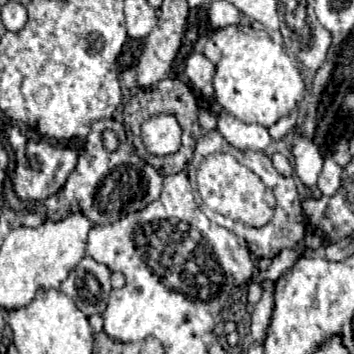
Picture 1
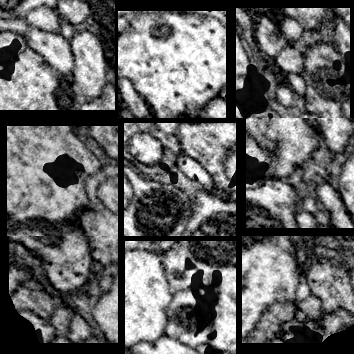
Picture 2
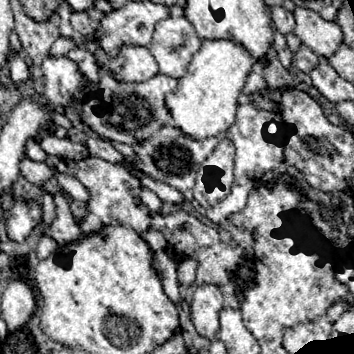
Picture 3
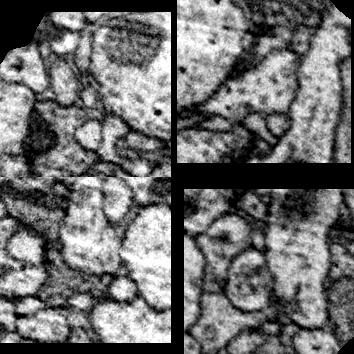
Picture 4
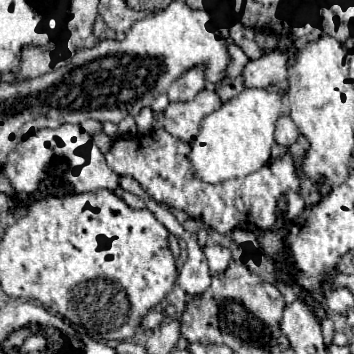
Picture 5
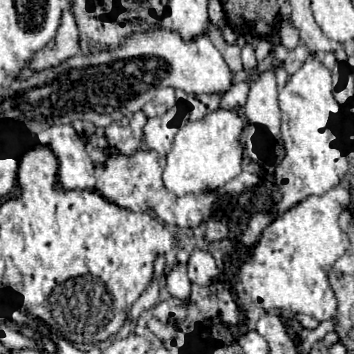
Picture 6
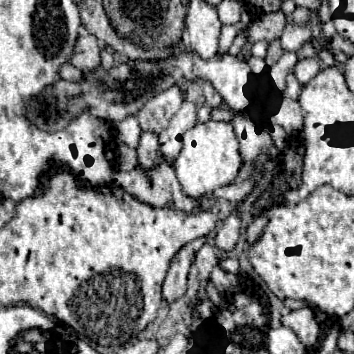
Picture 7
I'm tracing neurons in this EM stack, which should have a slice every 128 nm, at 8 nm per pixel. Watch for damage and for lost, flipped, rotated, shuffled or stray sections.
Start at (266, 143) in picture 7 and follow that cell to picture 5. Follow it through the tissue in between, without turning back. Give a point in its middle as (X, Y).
(287, 133)

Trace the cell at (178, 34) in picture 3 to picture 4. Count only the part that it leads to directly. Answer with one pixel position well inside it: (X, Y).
(226, 321)

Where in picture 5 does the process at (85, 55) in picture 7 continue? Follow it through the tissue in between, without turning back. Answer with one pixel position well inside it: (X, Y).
(36, 61)

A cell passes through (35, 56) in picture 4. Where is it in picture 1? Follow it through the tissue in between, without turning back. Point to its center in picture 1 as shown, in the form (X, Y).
(139, 20)

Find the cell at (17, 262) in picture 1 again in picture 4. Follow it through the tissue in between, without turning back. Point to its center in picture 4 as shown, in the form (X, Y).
(156, 247)

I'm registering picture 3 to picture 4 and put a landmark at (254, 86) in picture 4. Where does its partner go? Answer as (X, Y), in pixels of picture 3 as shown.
(45, 217)

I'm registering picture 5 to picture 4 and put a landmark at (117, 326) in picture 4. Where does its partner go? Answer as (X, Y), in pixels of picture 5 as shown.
(331, 107)

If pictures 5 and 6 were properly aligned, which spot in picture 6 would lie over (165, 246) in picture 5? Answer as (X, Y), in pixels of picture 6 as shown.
(144, 250)

